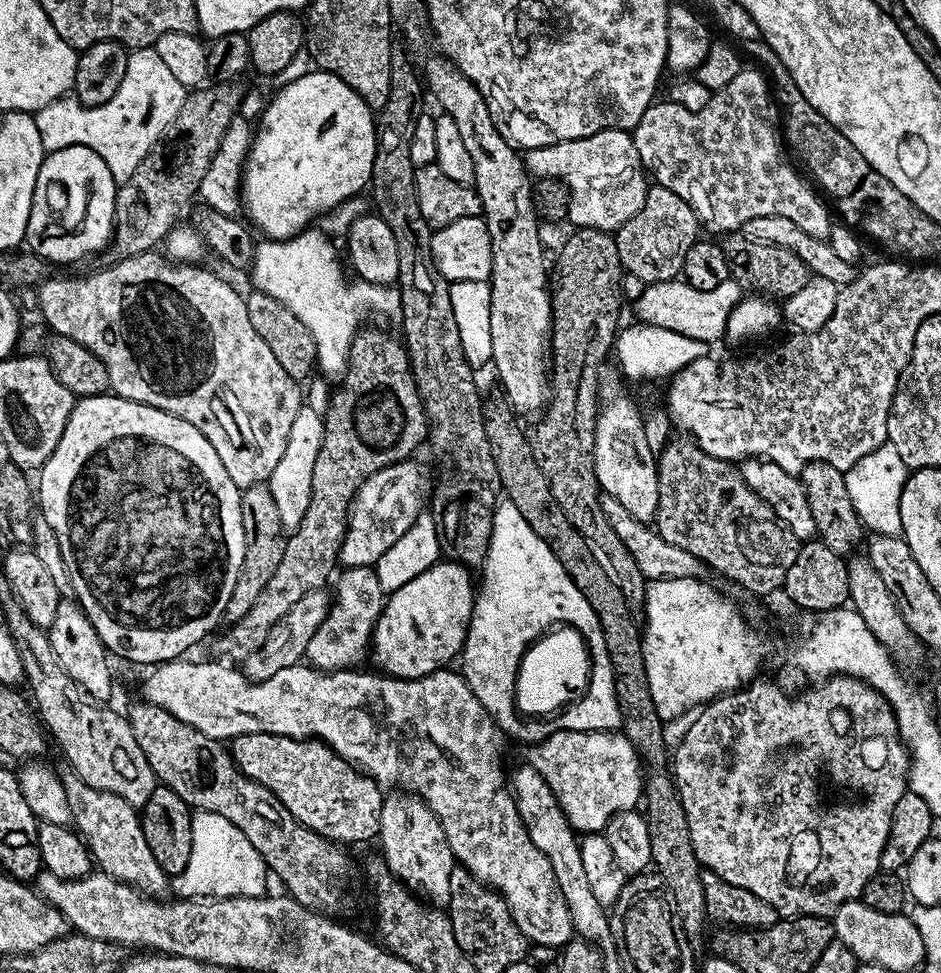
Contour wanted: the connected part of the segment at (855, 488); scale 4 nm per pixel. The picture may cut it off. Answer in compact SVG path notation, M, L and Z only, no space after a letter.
M887 442L870 454L866 454L866 458L862 458L845 472L846 490L850 490L850 502L854 502L854 510L860 515L860 523L865 529L875 534L901 535L900 495L909 475L909 468L904 465L902 458L898 458L898 450L894 450L894 446Z

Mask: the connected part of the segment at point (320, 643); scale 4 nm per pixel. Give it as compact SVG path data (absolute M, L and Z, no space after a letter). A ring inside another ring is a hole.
M371 567L344 568L341 573L335 577L336 592L334 590L325 620L314 631L307 650L307 663L321 672L355 669L359 665L356 663L369 655L372 631L384 611L386 593Z

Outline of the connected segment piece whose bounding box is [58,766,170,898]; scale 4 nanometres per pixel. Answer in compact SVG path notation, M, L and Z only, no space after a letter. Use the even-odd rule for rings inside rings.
M61 768L58 775L66 790L66 802L70 802L72 824L88 847L95 867L110 878L121 880L131 888L139 888L153 898L167 897L170 892L170 877L164 873L162 866L158 866L154 854L150 854L150 846L146 843L146 834L142 834L137 809L116 794L91 788L71 768Z

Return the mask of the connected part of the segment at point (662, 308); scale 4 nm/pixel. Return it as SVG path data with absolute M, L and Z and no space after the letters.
M683 278L646 284L642 294L634 302L635 319L641 324L653 324L677 331L687 338L694 338L715 345L716 340L725 339L724 331L728 325L734 306L742 299L742 289L737 280L729 278L714 290L694 290Z

